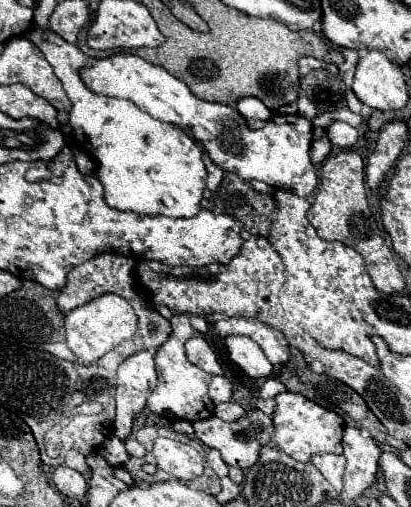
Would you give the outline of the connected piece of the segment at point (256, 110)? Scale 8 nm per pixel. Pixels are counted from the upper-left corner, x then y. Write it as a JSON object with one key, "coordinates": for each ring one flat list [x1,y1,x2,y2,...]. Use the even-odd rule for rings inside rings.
{"coordinates":[[241,98,237,102,237,110,239,110,239,114,243,114,243,118,251,130,261,128,273,116,273,112,269,108,265,108,265,104,257,98]]}

